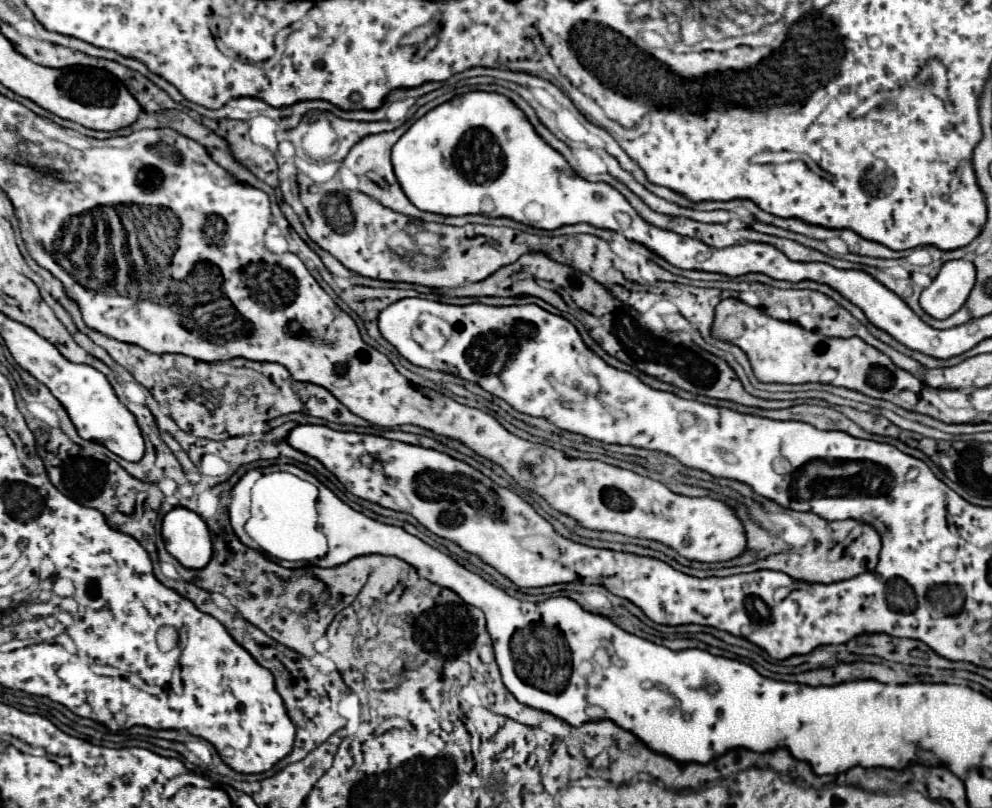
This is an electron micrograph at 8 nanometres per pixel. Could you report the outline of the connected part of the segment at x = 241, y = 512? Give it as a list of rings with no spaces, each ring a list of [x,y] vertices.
[[[251,470],[247,472],[231,490],[231,504],[229,504],[229,518],[231,518],[231,526],[237,534],[237,538],[249,546],[255,548],[255,542],[247,536],[247,532],[243,530],[247,518],[249,518],[249,506],[251,506],[251,488],[253,484],[261,478],[261,470]]]

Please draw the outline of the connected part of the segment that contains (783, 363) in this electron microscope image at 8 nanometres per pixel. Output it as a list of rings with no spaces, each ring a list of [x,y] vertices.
[[[729,298],[719,302],[715,310],[713,336],[725,342],[737,344],[749,358],[755,378],[761,382],[779,384],[803,384],[803,382],[823,382],[833,386],[843,386],[857,390],[871,398],[891,400],[897,390],[919,392],[925,384],[913,374],[893,366],[893,362],[865,344],[861,338],[829,338],[817,332],[809,332],[795,322],[777,320],[759,308],[753,308],[741,300]]]

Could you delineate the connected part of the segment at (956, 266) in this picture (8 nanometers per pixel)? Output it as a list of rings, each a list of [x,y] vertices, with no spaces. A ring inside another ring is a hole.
[[[949,260],[937,278],[921,292],[921,308],[933,318],[953,316],[967,300],[975,284],[975,266],[967,260]]]

